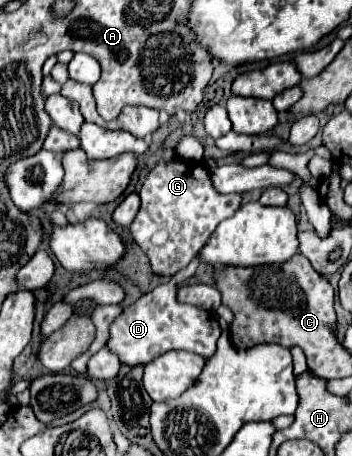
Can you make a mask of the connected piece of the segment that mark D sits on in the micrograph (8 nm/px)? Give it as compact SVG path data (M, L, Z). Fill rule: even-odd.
M176 282L156 286L140 296L134 304L126 306L122 314L110 326L110 338L106 348L118 354L126 366L148 364L168 350L186 350L204 358L214 356L216 342L220 338L220 326L212 310L202 310L176 300Z

